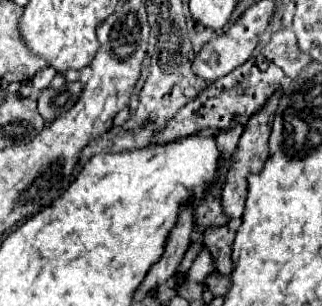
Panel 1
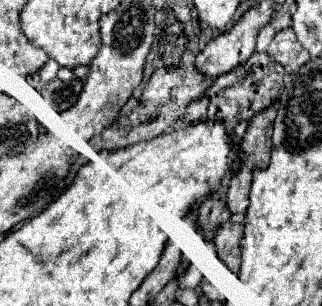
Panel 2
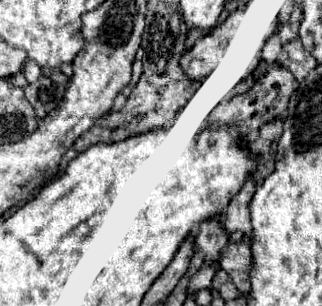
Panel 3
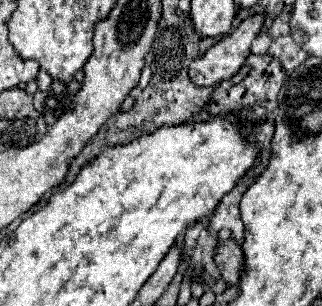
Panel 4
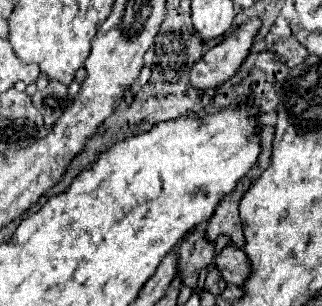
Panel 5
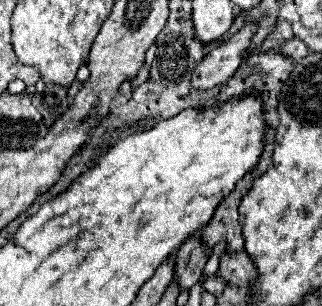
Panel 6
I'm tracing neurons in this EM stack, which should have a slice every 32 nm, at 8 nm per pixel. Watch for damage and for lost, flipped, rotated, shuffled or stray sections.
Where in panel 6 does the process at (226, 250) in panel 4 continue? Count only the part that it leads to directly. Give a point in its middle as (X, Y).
(237, 267)

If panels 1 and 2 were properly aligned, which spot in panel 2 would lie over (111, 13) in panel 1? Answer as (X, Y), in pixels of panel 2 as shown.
(114, 10)

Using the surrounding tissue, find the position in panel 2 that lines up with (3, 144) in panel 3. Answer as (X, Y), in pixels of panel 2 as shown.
(7, 157)

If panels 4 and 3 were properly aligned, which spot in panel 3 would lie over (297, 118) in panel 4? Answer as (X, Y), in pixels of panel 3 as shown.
(306, 124)

